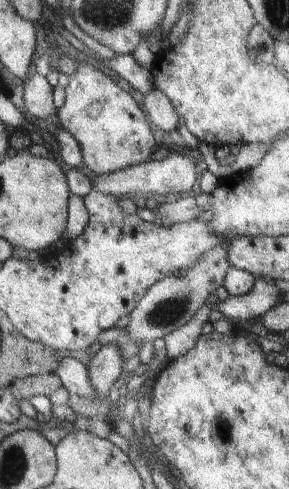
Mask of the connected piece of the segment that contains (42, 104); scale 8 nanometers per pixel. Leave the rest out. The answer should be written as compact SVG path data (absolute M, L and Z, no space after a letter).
M36 74L25 82L24 87L27 106L38 119L45 120L57 114L55 87L49 84L46 76Z

